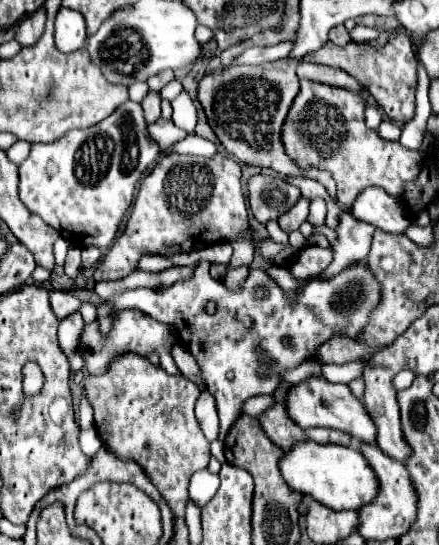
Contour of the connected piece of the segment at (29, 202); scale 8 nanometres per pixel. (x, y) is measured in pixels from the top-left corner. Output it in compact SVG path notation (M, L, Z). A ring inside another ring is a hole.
M125 102L109 118L85 130L71 130L55 142L33 142L27 160L19 166L19 200L29 212L51 224L71 246L109 248L119 230L119 222L133 200L133 190L141 174L161 156L157 144L149 140L141 104Z

